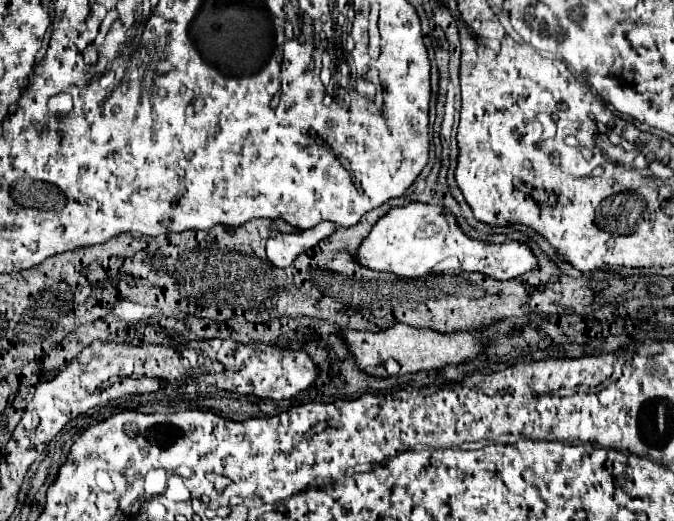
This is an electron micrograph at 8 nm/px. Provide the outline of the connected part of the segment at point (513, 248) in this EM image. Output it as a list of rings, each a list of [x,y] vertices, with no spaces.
[[[409,203],[405,207],[391,207],[371,229],[371,233],[361,241],[359,249],[353,253],[361,267],[391,273],[403,279],[415,279],[423,275],[439,275],[447,271],[483,273],[493,279],[505,281],[515,279],[537,267],[537,257],[531,249],[519,241],[505,241],[501,245],[485,245],[481,241],[469,239],[453,215],[445,213],[443,207]]]

